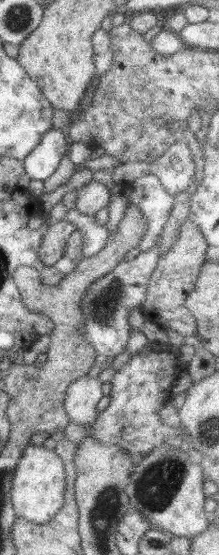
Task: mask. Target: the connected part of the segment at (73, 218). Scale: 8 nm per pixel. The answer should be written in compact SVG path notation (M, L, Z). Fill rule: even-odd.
M71 209L67 211L66 220L74 224L75 228L82 232L84 237L83 250L80 260L84 257L95 256L104 249L108 241L108 229L96 221L94 215L81 213L79 210Z

